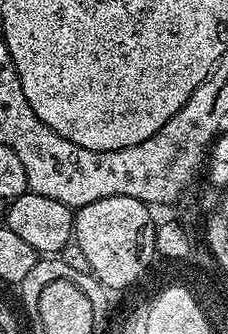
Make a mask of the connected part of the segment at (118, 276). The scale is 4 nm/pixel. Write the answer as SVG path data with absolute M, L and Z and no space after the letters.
M100 198L88 206L77 209L74 214L73 239L84 250L88 266L95 280L103 288L111 290L126 284L138 276L139 268L148 266L148 254L154 252L155 225L150 224L151 209L136 198Z

